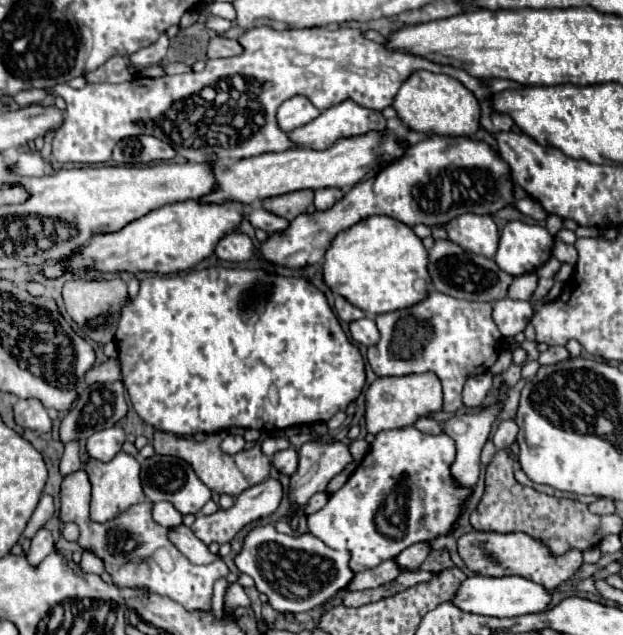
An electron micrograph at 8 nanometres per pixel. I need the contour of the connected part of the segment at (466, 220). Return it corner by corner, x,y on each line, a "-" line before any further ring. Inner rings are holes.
461,215
447,223
445,229
449,241
471,253
491,259
497,251
499,231
489,215

